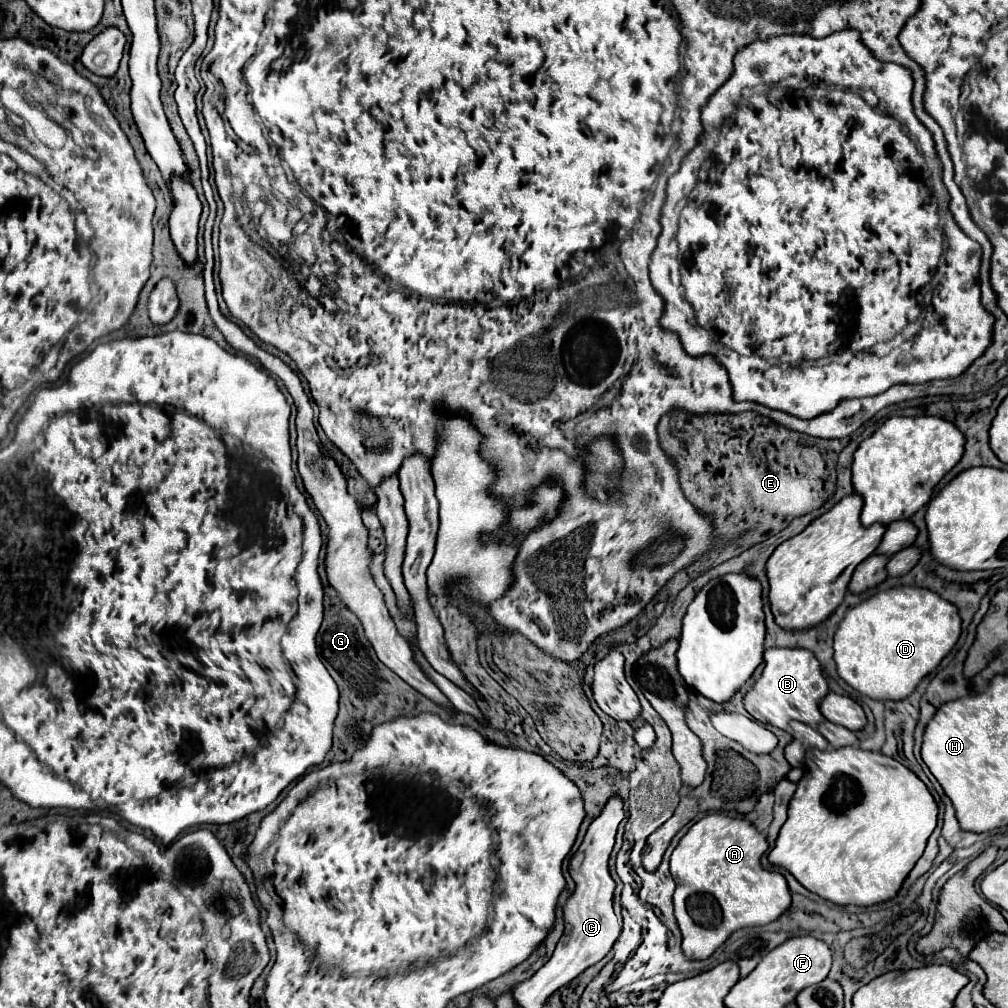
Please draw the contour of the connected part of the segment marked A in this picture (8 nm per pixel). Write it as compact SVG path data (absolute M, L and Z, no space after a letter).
M721 813L705 815L683 835L671 855L671 875L677 883L673 903L675 917L683 933L683 951L687 959L707 959L733 931L767 925L791 905L791 893L785 877L761 867L759 859L767 847L767 835L757 831L753 823L745 819L731 819Z

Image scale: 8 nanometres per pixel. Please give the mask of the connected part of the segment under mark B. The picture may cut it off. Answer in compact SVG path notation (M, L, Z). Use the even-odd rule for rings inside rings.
M766 649L765 671L753 689L745 695L745 709L761 723L785 729L791 719L803 721L817 727L825 721L819 711L819 701L827 695L829 687L822 667L811 651L807 649ZM815 717L815 719L809 719Z

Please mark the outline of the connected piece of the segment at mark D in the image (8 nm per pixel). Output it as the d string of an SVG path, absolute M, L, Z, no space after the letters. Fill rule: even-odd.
M893 587L861 601L847 611L835 633L839 677L855 691L877 701L901 701L953 649L961 635L957 609L921 587Z

